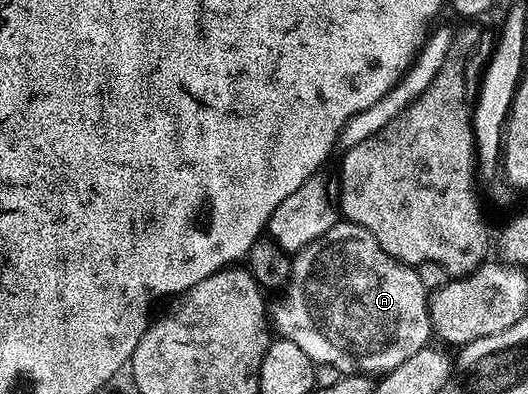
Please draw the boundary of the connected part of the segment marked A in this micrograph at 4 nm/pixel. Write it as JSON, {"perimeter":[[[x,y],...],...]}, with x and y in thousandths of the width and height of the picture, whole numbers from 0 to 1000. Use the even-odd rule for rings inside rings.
{"perimeter":[[[642,558],[606,607],[598,607],[591,619],[576,624],[570,640],[555,645],[545,721],[547,739],[545,764],[549,777],[544,784],[527,784],[521,794],[517,787],[517,832],[521,825],[534,843],[528,848],[540,863],[561,871],[561,881],[568,881],[568,891],[576,891],[576,901],[583,901],[583,911],[591,911],[597,926],[627,924],[631,931],[640,934],[650,952],[708,952],[701,947],[729,952],[750,931],[758,931],[758,921],[780,911],[780,901],[788,901],[795,888],[809,883],[816,873],[814,759],[803,718],[795,718],[795,698],[790,680],[782,673],[769,673],[761,662],[752,662],[748,652],[735,647],[735,637],[727,637],[727,627],[720,627],[712,602],[706,602],[689,576],[669,571],[659,558]]]}

